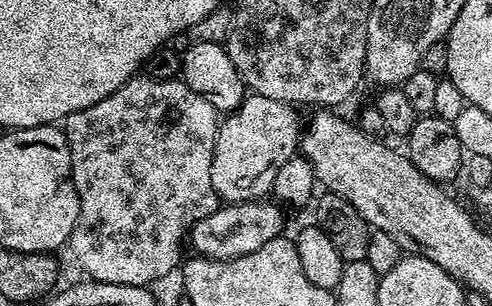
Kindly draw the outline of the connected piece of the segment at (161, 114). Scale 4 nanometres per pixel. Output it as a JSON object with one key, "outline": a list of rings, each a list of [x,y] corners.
{"outline":[[[133,77],[122,89],[110,93],[102,101],[90,105],[86,109],[78,109],[78,113],[70,113],[62,121],[62,130],[68,148],[70,149],[70,161],[72,162],[72,180],[78,193],[80,208],[78,209],[78,221],[72,230],[66,244],[67,250],[72,250],[72,259],[85,271],[89,280],[100,285],[115,285],[118,287],[146,287],[154,282],[165,280],[173,274],[172,270],[179,268],[182,263],[180,246],[185,246],[186,236],[192,227],[202,217],[214,213],[218,206],[216,191],[210,181],[210,165],[214,161],[214,141],[218,126],[218,112],[206,97],[194,93],[194,89],[187,87],[179,78],[170,81],[158,81],[147,77]]]}

